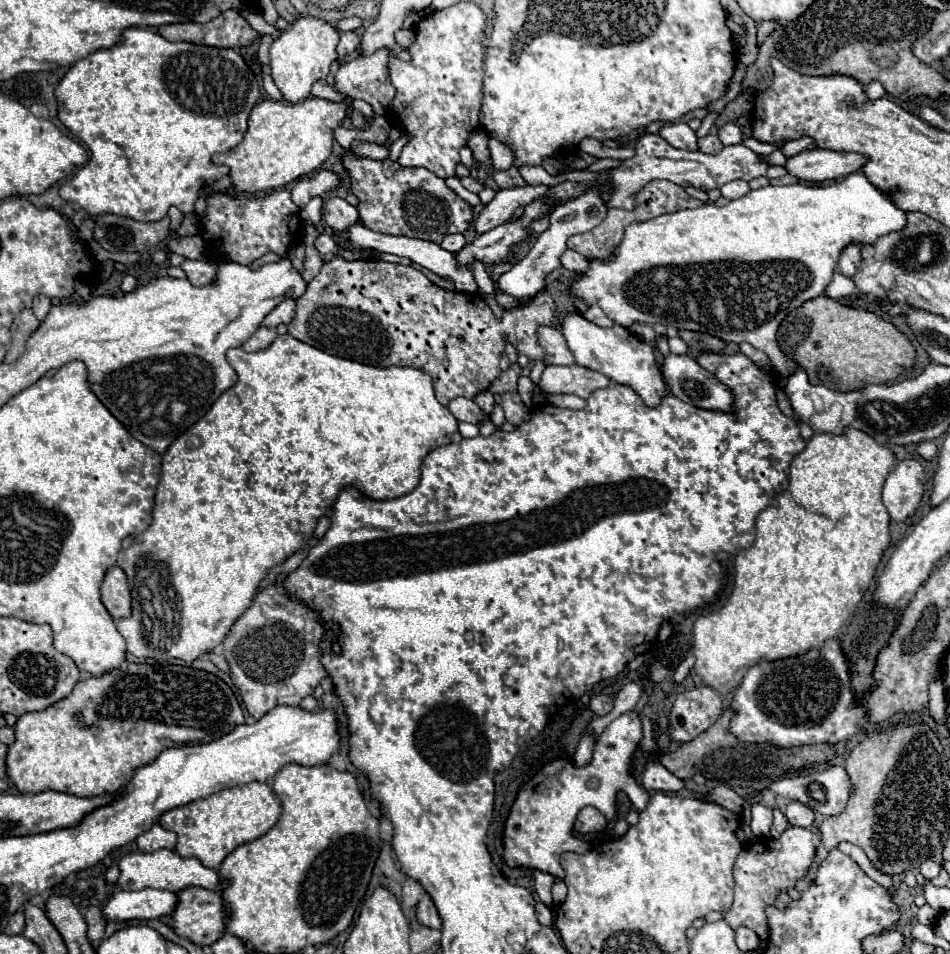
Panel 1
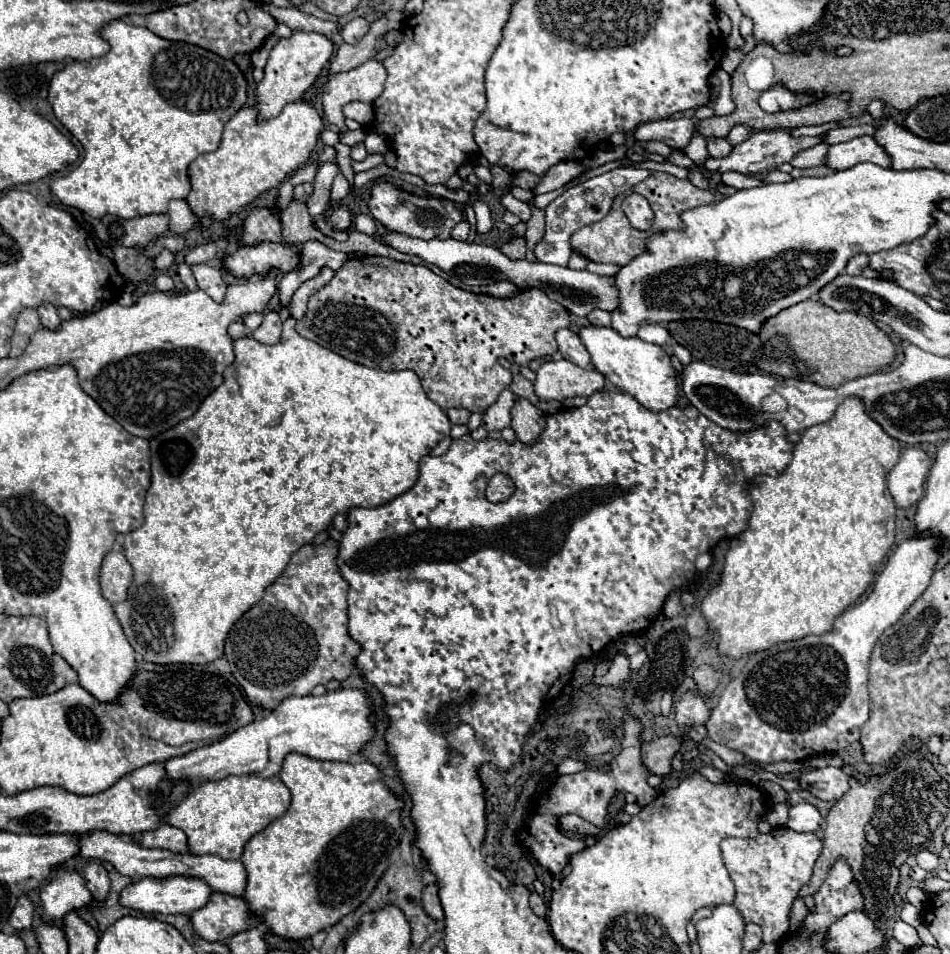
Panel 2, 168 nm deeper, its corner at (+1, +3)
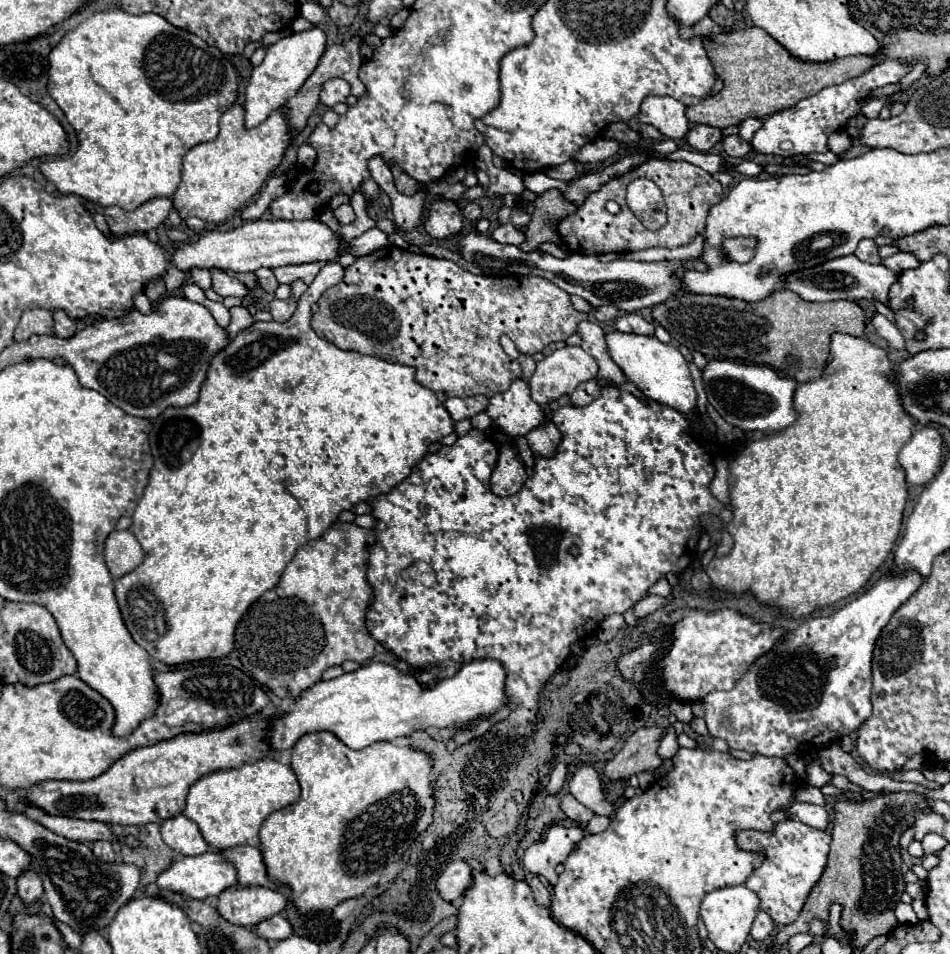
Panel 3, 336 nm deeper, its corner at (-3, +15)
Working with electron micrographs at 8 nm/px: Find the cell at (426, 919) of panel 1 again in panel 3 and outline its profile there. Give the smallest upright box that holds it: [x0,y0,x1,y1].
[436,861,474,903]

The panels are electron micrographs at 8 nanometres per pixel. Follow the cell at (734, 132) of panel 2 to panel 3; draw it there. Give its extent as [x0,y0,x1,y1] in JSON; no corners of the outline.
[738,119,762,141]

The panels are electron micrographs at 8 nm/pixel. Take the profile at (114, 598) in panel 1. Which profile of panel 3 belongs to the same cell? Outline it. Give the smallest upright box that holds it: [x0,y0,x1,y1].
[104,531,144,577]

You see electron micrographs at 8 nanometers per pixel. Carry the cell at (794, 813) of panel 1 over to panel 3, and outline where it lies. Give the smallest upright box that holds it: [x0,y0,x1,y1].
[786,803,828,829]

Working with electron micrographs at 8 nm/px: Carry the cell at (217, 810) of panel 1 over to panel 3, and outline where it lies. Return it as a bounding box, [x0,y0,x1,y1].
[184,757,300,849]

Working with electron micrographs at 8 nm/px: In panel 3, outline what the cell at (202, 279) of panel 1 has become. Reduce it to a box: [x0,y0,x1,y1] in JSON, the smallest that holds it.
[212,269,248,297]

